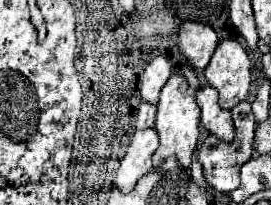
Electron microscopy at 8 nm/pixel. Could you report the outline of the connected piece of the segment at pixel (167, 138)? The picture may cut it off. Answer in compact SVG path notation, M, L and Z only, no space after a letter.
M175 72L167 84L161 90L161 98L157 104L157 120L155 120L155 128L159 132L159 148L153 154L153 166L159 166L159 162L163 162L169 156L177 156L181 168L189 168L191 164L191 156L199 138L199 104L195 102L195 96L189 92L189 84L185 80L183 74Z

